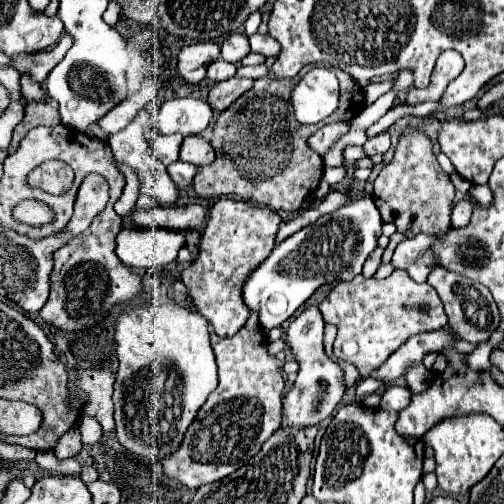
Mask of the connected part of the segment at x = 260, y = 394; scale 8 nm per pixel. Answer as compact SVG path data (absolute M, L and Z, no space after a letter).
M250 315L248 323L234 337L210 333L210 341L218 363L218 389L208 397L188 427L182 447L162 461L164 475L188 489L198 489L200 485L232 475L280 429L284 391L282 363L268 355L268 341L264 329L256 323L256 315Z

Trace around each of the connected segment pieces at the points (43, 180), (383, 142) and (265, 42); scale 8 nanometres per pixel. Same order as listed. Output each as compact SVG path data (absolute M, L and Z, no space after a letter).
M46 161L40 167L36 167L28 177L32 187L38 187L54 195L66 193L68 187L72 185L72 179L74 171L64 161Z
M382 133L382 135L378 135L378 137L372 137L372 139L368 139L366 145L364 145L366 157L384 155L388 149L390 149L390 135L388 135L388 133Z
M252 35L250 37L250 47L254 53L262 53L266 57L276 57L280 53L280 45L276 39L272 39L270 35Z

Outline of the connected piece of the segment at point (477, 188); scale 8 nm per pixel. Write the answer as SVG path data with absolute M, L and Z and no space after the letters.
M472 185L470 193L474 195L474 199L480 207L488 207L488 203L492 203L492 191L488 185Z

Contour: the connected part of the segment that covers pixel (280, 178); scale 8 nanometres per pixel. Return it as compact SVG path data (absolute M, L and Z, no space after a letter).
M307 65L292 77L292 79L274 79L274 77L262 77L256 79L252 85L252 91L248 95L242 95L228 107L228 111L222 111L212 127L212 137L210 143L216 151L216 161L212 165L204 165L198 169L194 177L194 189L198 197L210 199L210 197L236 197L242 201L250 201L260 207L268 207L272 211L298 211L302 207L302 201L310 197L322 177L322 157L318 153L312 153L308 147L306 139L320 129L324 123L318 125L300 125L294 119L292 107L290 107L290 93L296 87L302 77L312 69L312 65Z

